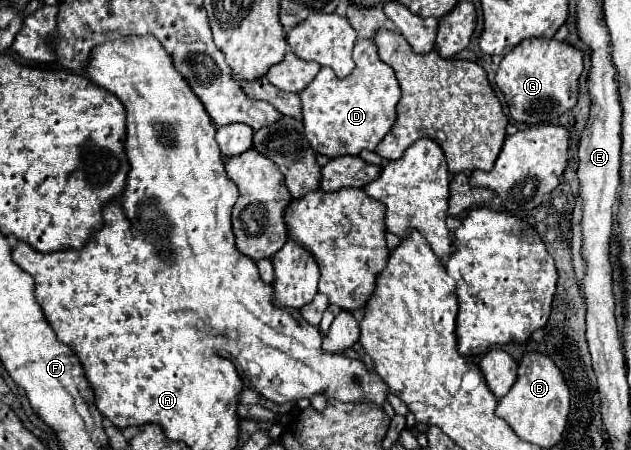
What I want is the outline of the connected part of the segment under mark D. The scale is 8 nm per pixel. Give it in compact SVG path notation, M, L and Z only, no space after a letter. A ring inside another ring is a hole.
M359 39L353 49L355 73L337 79L329 67L321 67L317 77L299 93L305 137L311 147L327 157L359 155L361 149L375 151L379 141L395 123L395 105L401 97L393 69L377 55L375 43Z

